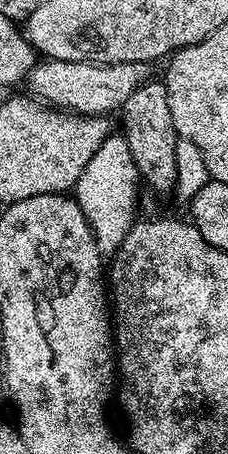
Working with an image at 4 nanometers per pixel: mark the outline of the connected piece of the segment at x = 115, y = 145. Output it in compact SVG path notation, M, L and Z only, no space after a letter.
M112 133L104 141L104 145L96 149L92 161L84 165L80 173L80 181L72 192L84 217L90 222L94 239L103 252L117 251L124 237L130 232L130 228L134 226L136 222L134 210L138 207L138 183L140 187L140 176L132 161L132 153L128 149L125 134Z

